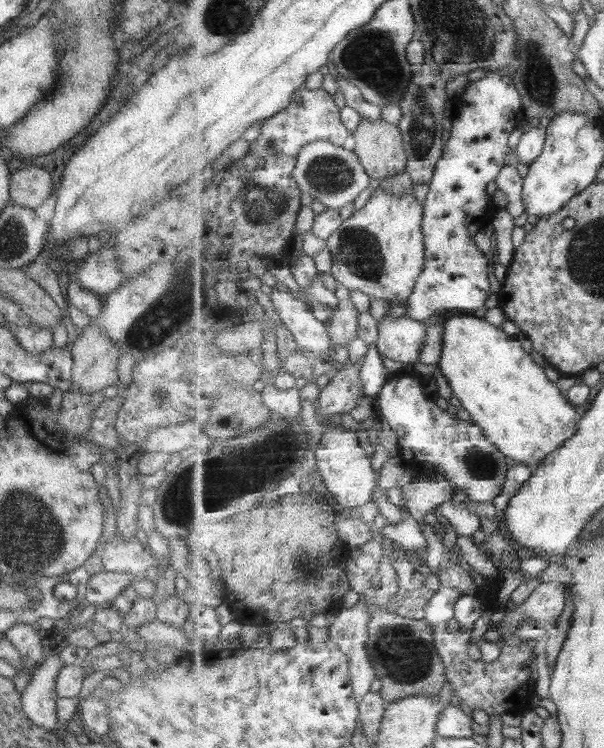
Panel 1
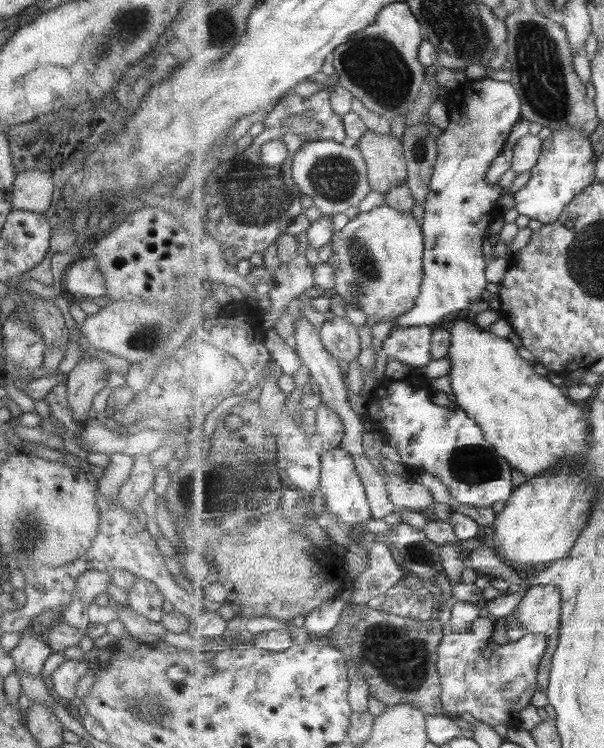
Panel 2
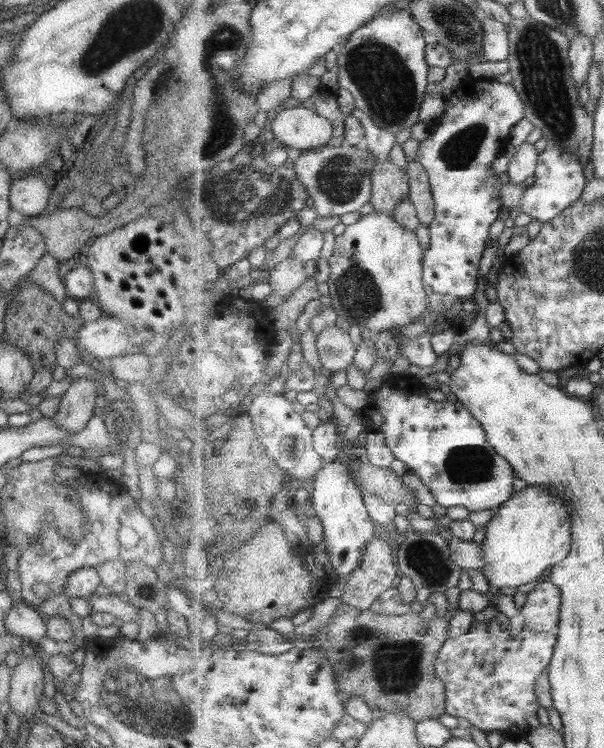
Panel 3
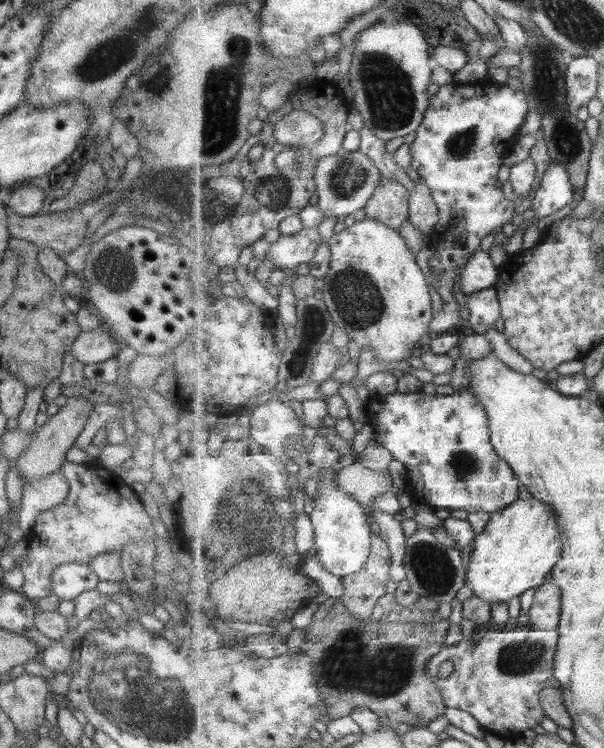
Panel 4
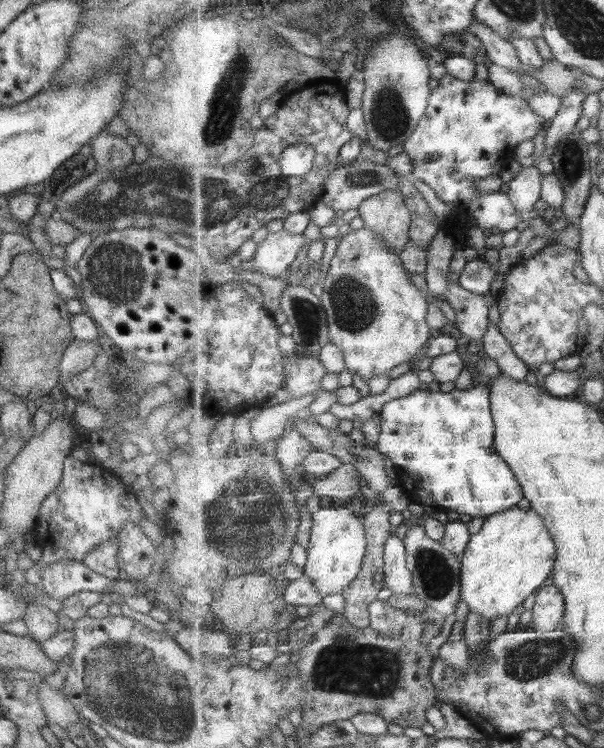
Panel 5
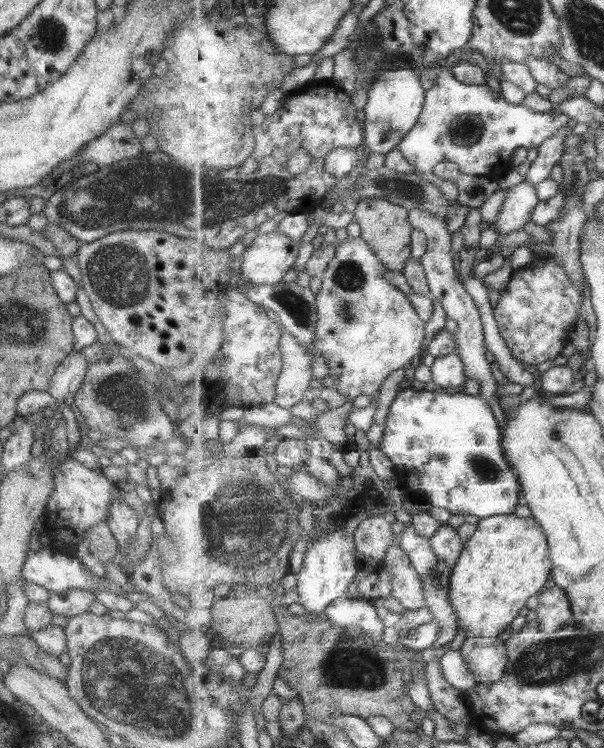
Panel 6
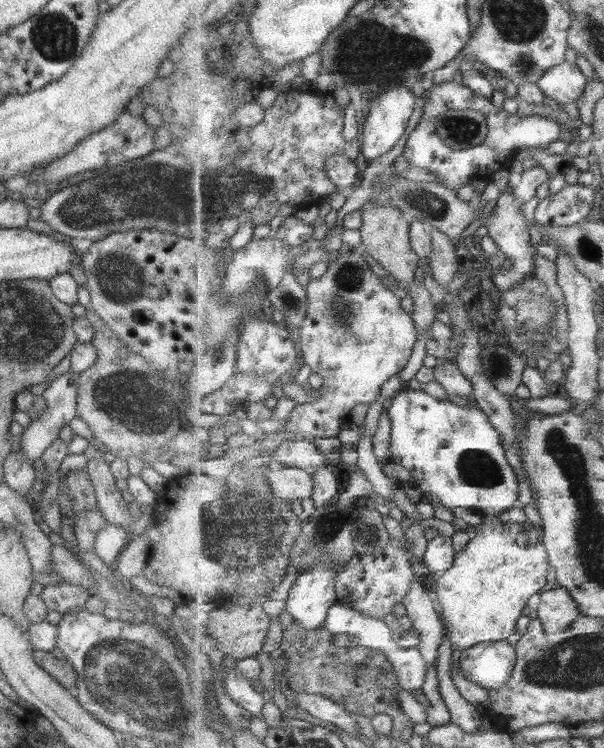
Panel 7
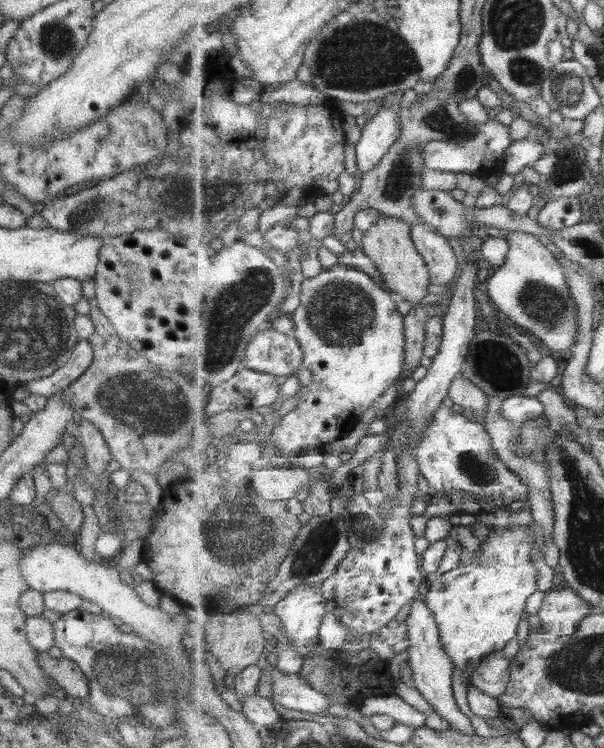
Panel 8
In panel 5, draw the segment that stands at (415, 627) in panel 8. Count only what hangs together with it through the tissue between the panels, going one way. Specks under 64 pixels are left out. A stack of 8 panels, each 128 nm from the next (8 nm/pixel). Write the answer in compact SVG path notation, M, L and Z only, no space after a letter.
M394 532L386 543L384 572L386 575L386 587L393 594L400 592L415 595L413 573L408 567L405 541L397 538Z

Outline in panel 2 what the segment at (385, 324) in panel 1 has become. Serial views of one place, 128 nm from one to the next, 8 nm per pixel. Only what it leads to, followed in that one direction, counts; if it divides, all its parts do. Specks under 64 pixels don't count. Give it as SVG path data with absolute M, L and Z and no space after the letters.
M430 326L394 327L391 336L383 344L383 350L376 354L373 378L377 382L381 381L385 377L387 362L391 360L416 371L428 366L434 360L431 354L433 332Z

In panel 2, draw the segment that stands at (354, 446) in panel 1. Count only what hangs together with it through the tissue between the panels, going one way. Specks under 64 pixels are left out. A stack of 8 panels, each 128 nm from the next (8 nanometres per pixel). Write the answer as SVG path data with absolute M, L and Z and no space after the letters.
M343 448L333 451L320 450L322 462L321 492L324 495L328 512L341 523L347 525L364 525L372 517L372 509L361 474L357 472L357 464L353 456Z

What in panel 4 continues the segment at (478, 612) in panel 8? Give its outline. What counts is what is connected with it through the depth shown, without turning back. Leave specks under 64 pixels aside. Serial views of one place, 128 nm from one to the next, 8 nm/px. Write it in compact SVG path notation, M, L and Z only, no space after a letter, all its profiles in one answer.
M535 497L516 500L508 508L493 514L487 528L476 536L474 550L468 564L467 581L473 592L473 596L479 596L481 600L495 604L495 602L507 602L520 597L531 588L538 588L547 580L547 576L553 572L553 568L563 558L563 538L561 528L557 525L557 516L543 502Z

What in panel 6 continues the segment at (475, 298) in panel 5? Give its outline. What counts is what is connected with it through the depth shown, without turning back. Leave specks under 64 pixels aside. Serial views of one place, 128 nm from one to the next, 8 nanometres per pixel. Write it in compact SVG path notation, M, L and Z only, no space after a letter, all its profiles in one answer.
M421 208L410 210L410 220L414 228L423 230L428 236L428 250L421 258L425 268L427 280L432 294L440 300L448 318L453 319L458 330L456 331L456 353L464 363L466 377L477 381L480 385L480 394L487 403L497 397L497 380L493 378L491 362L487 360L486 338L481 312L475 304L473 296L465 288L463 282L457 279L457 267L455 267L455 253L453 253L452 232L447 228L444 220L439 216L433 216L431 212L425 212Z

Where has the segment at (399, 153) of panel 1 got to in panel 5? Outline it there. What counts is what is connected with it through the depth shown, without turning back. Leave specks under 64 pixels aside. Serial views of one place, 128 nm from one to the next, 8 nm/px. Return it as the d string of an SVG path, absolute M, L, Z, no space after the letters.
M387 190L368 198L359 210L365 226L379 238L385 240L385 244L396 254L407 249L412 224L412 212L409 210L403 192L399 190Z

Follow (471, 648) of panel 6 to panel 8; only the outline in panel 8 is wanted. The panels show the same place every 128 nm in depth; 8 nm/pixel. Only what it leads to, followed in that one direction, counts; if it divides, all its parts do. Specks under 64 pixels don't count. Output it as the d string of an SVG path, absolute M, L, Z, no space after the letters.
M502 652L487 655L478 669L473 672L470 682L481 692L498 699L508 689L512 660L507 660Z

